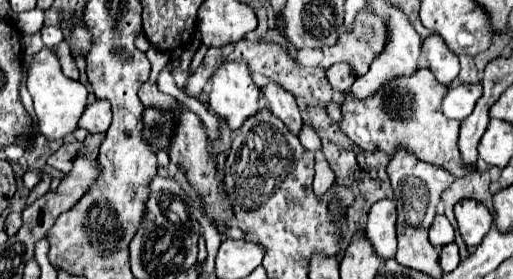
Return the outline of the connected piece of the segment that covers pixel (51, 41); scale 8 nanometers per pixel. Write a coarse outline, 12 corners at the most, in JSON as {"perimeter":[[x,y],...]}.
{"perimeter":[[43,27],[45,47],[55,47],[63,41],[59,27]]}

